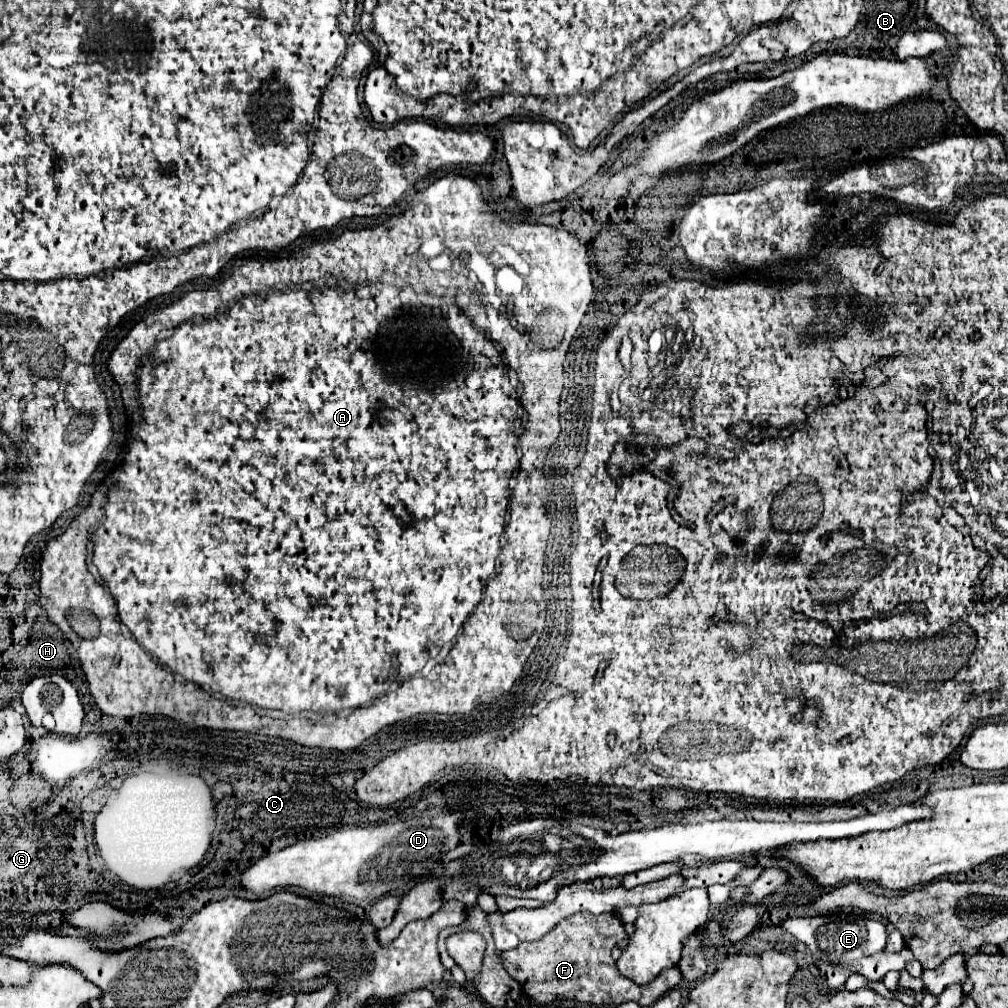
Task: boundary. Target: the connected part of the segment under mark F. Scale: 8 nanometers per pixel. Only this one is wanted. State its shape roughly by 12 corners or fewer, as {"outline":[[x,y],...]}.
{"outline":[[580,912],[542,940],[502,952],[538,1004],[650,1006],[668,986],[638,986],[612,948],[616,914]]}

